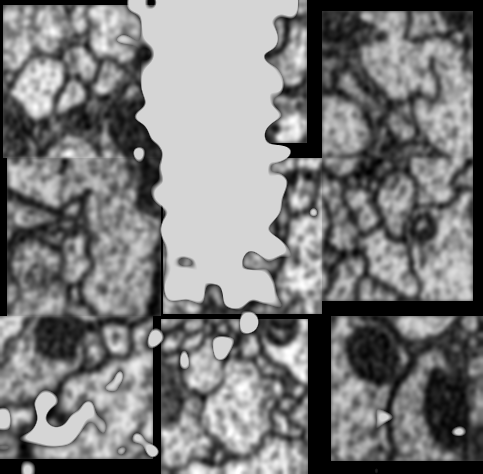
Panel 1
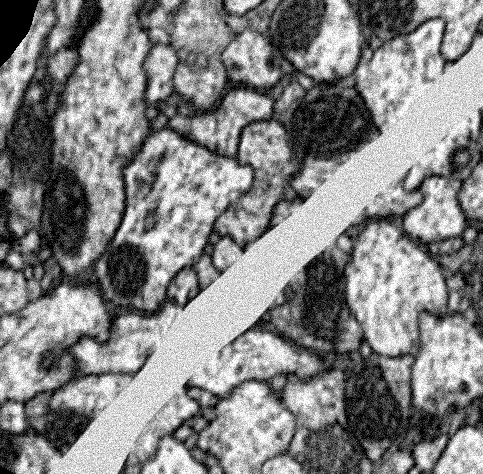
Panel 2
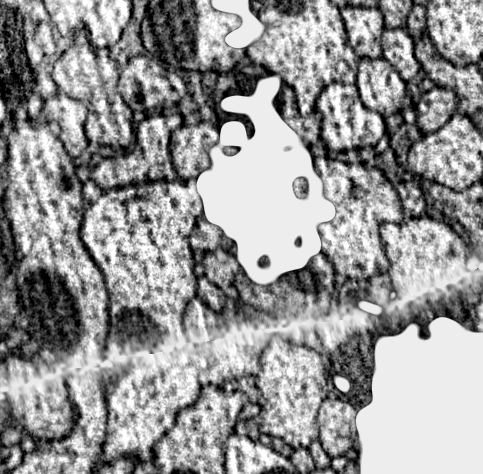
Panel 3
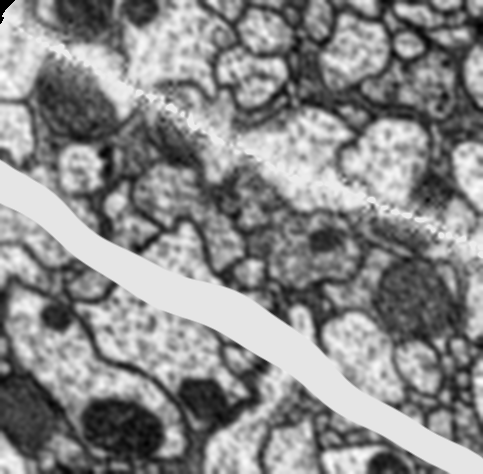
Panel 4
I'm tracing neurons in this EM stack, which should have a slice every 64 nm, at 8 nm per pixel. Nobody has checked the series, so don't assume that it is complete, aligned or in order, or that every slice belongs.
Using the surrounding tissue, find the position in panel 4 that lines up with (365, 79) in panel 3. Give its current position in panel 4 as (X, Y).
(246, 30)

